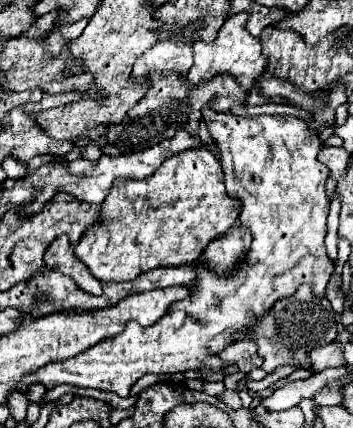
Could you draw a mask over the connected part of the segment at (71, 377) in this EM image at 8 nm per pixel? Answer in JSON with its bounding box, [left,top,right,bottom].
[17,108,333,398]

